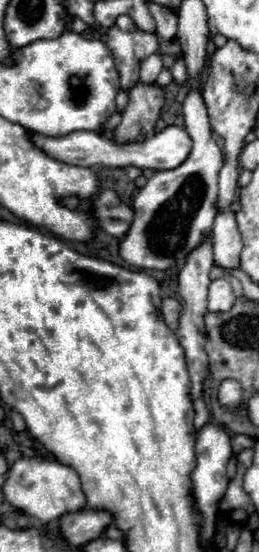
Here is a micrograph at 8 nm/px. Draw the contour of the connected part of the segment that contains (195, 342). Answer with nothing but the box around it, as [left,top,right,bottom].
[177,236,213,398]

